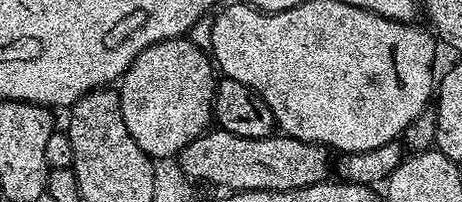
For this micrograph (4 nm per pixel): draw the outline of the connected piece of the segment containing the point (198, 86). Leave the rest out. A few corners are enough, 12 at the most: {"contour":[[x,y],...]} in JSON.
{"contour":[[188,37],[138,53],[122,121],[156,161],[213,126],[218,71]]}

